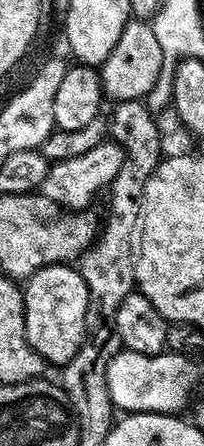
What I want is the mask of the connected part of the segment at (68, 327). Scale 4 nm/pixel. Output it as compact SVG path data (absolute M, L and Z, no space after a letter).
M72 264L43 267L24 282L23 296L27 343L50 366L64 367L85 342L87 283L80 268Z

